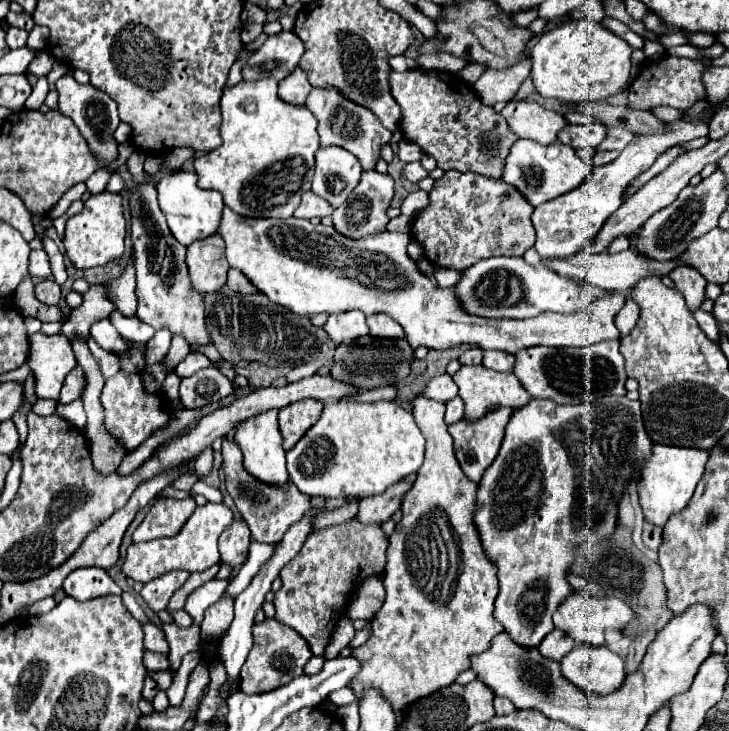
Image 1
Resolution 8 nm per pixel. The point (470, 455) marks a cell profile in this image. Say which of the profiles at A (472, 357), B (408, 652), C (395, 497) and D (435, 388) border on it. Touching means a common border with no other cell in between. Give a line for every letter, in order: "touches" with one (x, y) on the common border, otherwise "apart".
A: apart
B: touches (456, 458)
C: apart
D: apart

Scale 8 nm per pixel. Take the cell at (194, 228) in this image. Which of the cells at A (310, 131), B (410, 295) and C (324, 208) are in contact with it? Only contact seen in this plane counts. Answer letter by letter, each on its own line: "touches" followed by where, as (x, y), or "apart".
A: touches (209, 189)
B: touches (220, 220)
C: apart

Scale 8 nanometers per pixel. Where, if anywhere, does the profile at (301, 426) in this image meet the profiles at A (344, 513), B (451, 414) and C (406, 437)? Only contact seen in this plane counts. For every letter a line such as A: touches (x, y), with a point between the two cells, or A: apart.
A: apart
B: apart
C: touches (307, 430)

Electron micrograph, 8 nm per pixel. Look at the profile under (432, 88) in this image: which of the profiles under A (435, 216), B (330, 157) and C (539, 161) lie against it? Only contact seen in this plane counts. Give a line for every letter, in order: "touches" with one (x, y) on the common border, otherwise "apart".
A: touches (474, 172)
B: apart
C: touches (506, 158)

